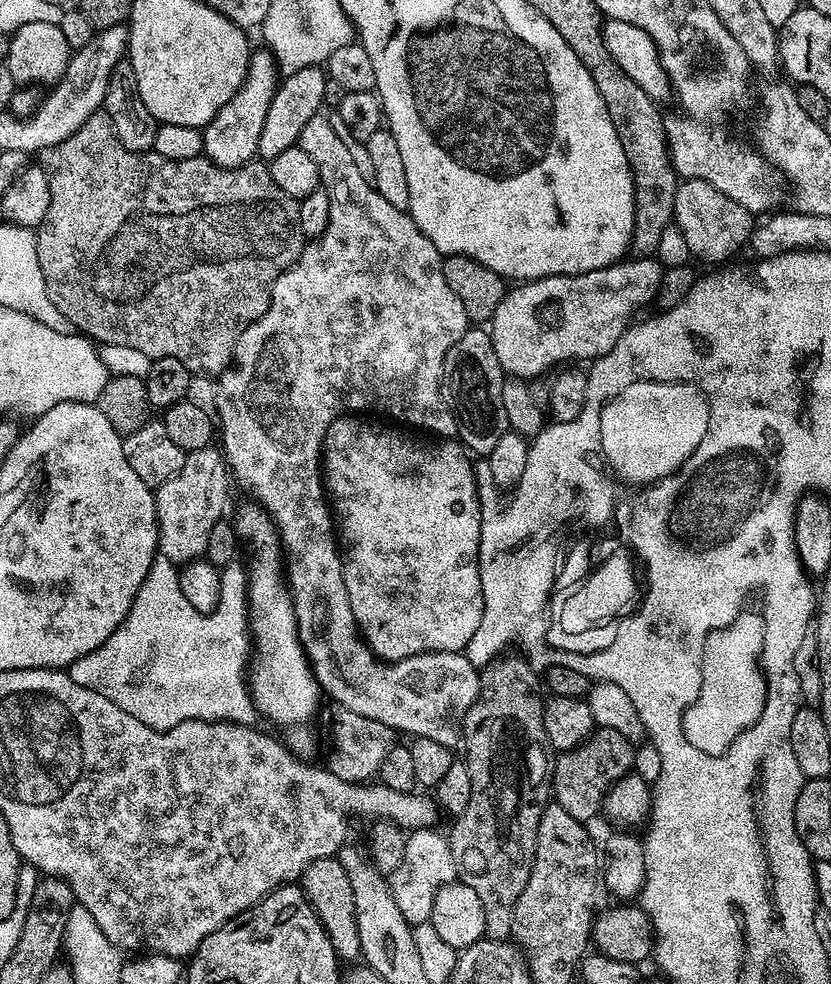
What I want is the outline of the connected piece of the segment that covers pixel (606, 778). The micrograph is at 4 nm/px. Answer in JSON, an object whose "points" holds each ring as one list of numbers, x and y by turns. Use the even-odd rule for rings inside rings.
{"points":[[596,728,578,747,561,752,555,757,551,795,555,803,560,804,562,810,569,812,572,817,591,822,596,815,601,815,609,786,633,771,635,763,636,748,633,741,622,738,618,730]]}

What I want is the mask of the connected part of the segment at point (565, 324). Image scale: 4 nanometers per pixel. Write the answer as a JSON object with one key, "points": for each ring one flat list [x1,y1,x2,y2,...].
{"points":[[656,256,624,258,602,270,590,270,586,274,573,276,547,276,509,287,490,321,494,354,498,354,498,362,505,373,512,378,535,378,551,373,565,362,591,362,597,356,614,350,614,342,618,342,618,338,622,338,622,334,630,327,631,316,659,297,666,268,658,261]]}

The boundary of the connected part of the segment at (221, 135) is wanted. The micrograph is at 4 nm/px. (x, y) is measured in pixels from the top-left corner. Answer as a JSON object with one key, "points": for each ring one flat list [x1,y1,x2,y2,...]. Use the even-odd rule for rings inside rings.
{"points":[[267,50,253,51,246,70,246,78,238,94,234,94,234,98,230,98,230,102,226,102,226,106,222,106,222,110,218,110,218,114,202,130,203,155,220,168,243,168,249,163,259,150,258,138,261,137,262,128,266,123,266,114,275,96,277,85,278,69,272,53]]}

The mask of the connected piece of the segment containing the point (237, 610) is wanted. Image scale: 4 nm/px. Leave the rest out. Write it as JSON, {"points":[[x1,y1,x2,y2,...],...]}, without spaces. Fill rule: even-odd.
{"points":[[157,555,156,561,150,566,150,574,146,574,126,618,118,626,118,630,114,630,114,634,110,634,110,638,106,638,106,642,102,642,102,646,98,646,98,650,94,650,90,654,78,658,73,664,69,664,66,669,69,678,78,682,78,686,98,690,98,694,110,698,110,702,114,702,114,706,126,710,126,714,138,718,138,722,142,722,159,732,168,732,183,720,227,720,230,724,251,725,255,721,252,719,257,719,258,713,252,704,252,693,248,690,246,679,246,673,250,668,250,617,248,615,248,573,245,565,240,562,226,565,220,573,220,581,222,582,222,590,220,591,220,601,215,610,212,612,194,610,194,606,190,606,190,602,186,602,186,597,182,594,177,565,172,564,170,558]]}

